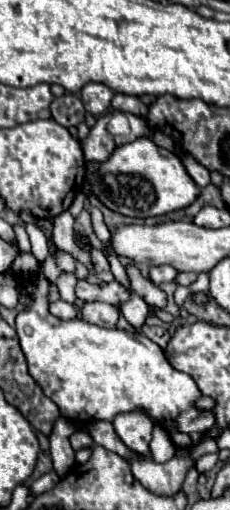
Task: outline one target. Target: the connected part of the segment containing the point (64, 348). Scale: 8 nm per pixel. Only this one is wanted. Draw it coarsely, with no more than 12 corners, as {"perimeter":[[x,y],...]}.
{"perimeter":[[16,315],[28,373],[68,421],[144,409],[194,443],[200,391],[136,331]]}

